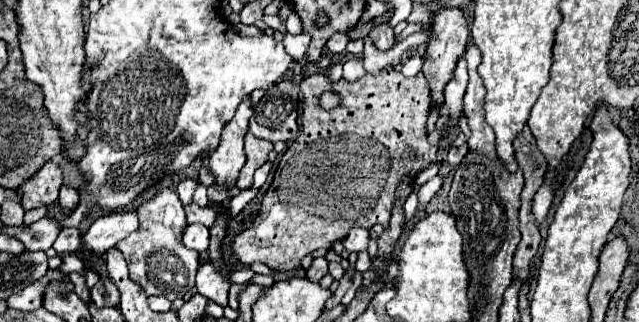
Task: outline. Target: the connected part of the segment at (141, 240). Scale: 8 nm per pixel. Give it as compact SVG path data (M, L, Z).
M164 188L152 200L140 204L138 218L138 230L120 240L116 248L122 250L128 262L130 278L138 282L148 296L166 296L170 302L174 302L196 286L196 272L200 268L200 254L196 250L188 250L182 242L188 222L176 190Z

